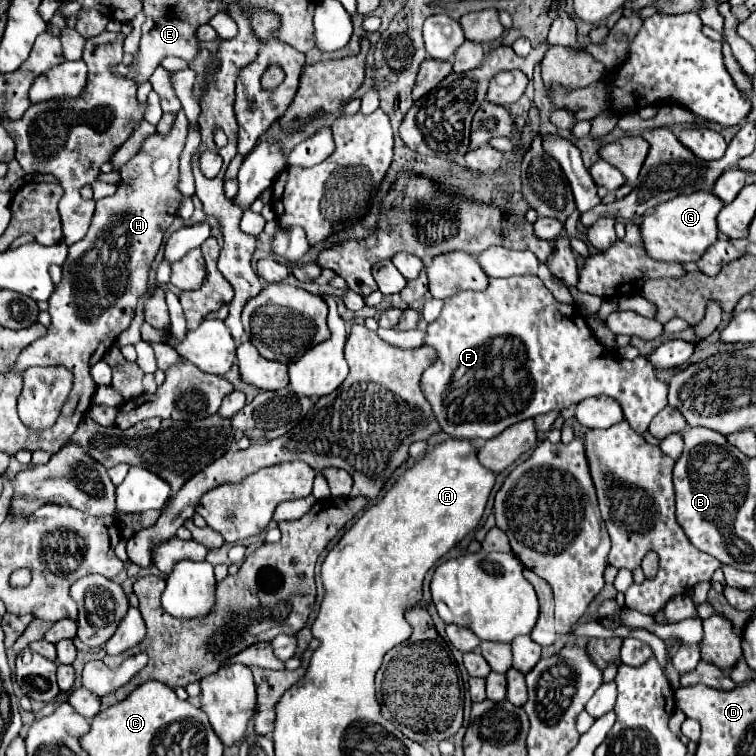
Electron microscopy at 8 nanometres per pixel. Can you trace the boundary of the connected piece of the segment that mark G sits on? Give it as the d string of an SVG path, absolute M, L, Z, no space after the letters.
M695 191L691 195L679 195L671 201L657 205L649 215L643 217L641 235L645 241L645 249L653 259L661 261L697 261L707 247L717 241L717 215L723 209L721 199L717 199L709 191Z

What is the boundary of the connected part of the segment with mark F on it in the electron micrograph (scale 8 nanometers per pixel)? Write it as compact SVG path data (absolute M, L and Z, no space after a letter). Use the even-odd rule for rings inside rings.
M521 275L521 277L507 277L507 279L491 279L489 287L485 291L459 291L457 295L449 297L443 301L443 309L441 309L441 315L427 325L427 335L425 335L425 345L433 347L437 357L435 357L435 363L429 365L425 371L423 371L423 377L421 377L421 391L425 395L425 399L431 403L431 409L437 417L437 423L441 427L443 433L451 435L451 437L457 437L457 439L493 439L497 437L499 433L503 433L507 427L519 423L519 421L525 421L525 419L531 419L531 417L537 417L537 415L543 415L543 413L549 413L553 409L557 411L563 411L567 409L569 405L575 405L587 397L597 397L597 395L609 395L613 399L619 401L621 409L623 409L623 415L625 419L629 421L629 425L637 431L637 433L645 433L645 429L649 427L651 419L663 409L667 407L667 387L663 387L663 381L659 381L653 373L653 367L651 363L645 359L645 357L637 357L633 361L627 361L619 355L613 355L613 351L605 351L605 347L601 347L601 343L597 343L597 339L593 339L593 333L589 331L589 325L585 323L581 311L575 307L575 305L567 305L567 303L561 303L557 301L551 291L543 285L543 281L537 277L537 275Z

